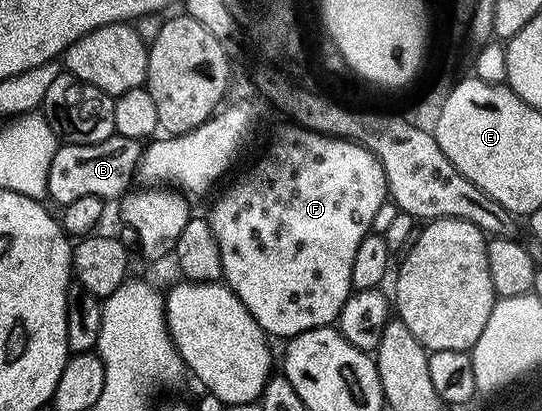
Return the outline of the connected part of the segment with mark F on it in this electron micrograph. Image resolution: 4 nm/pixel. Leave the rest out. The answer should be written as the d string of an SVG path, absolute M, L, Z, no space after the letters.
M288 124L281 126L273 134L265 155L242 176L238 182L233 182L217 198L217 203L207 211L207 217L211 226L211 232L219 244L219 256L221 257L221 273L224 285L236 294L242 304L251 312L251 316L260 324L266 335L273 334L280 340L294 338L308 330L314 330L320 326L336 323L341 315L343 304L353 290L353 265L355 264L355 252L359 252L359 244L374 229L373 221L381 210L381 205L387 202L389 185L385 179L383 164L366 146L359 142L348 142L345 138L332 138L326 134L316 134L303 126Z

